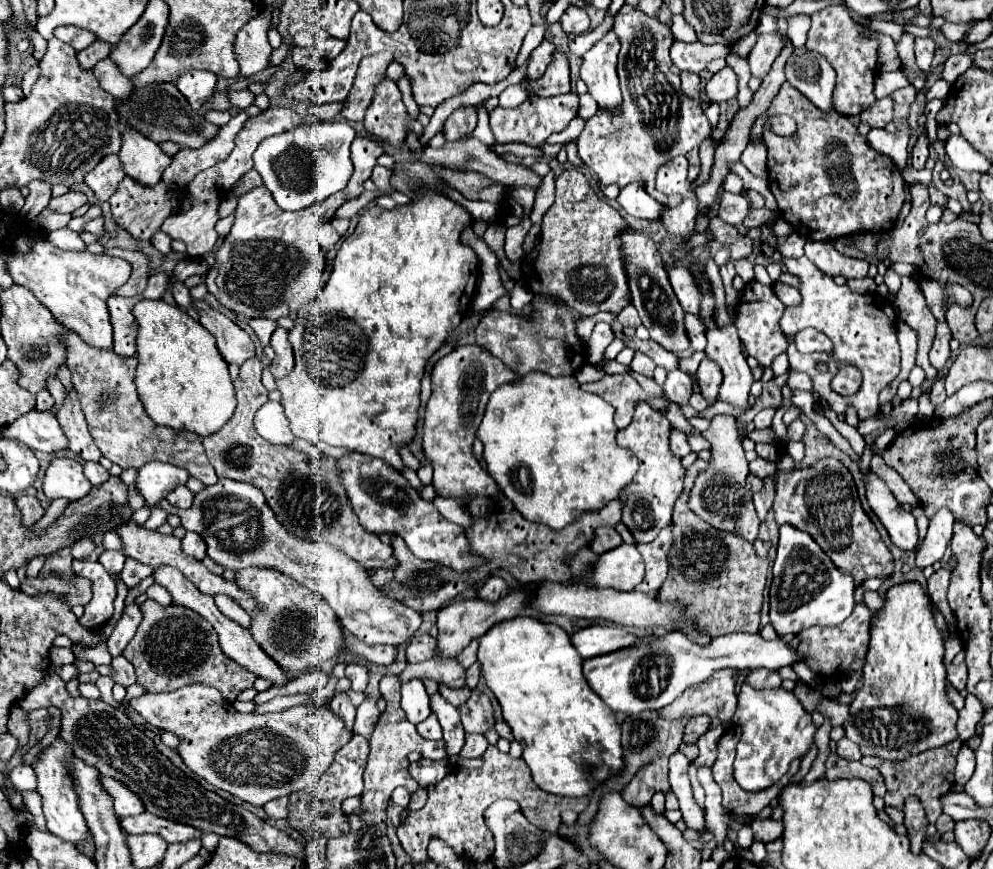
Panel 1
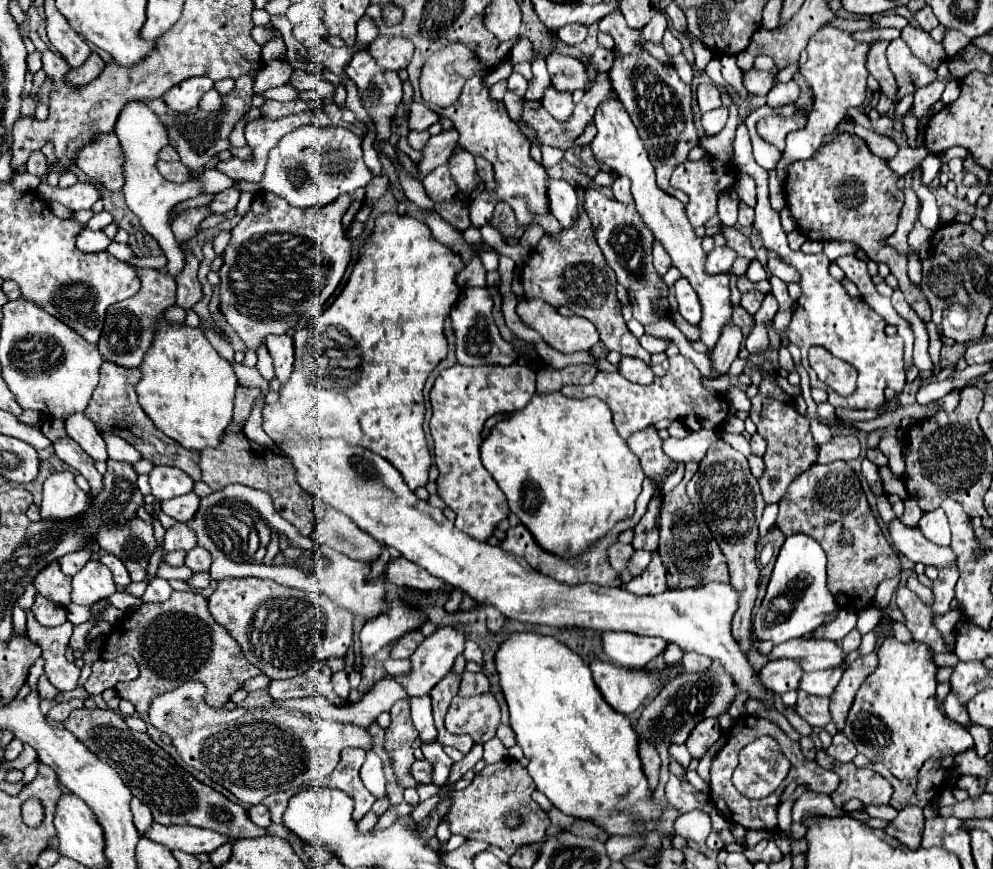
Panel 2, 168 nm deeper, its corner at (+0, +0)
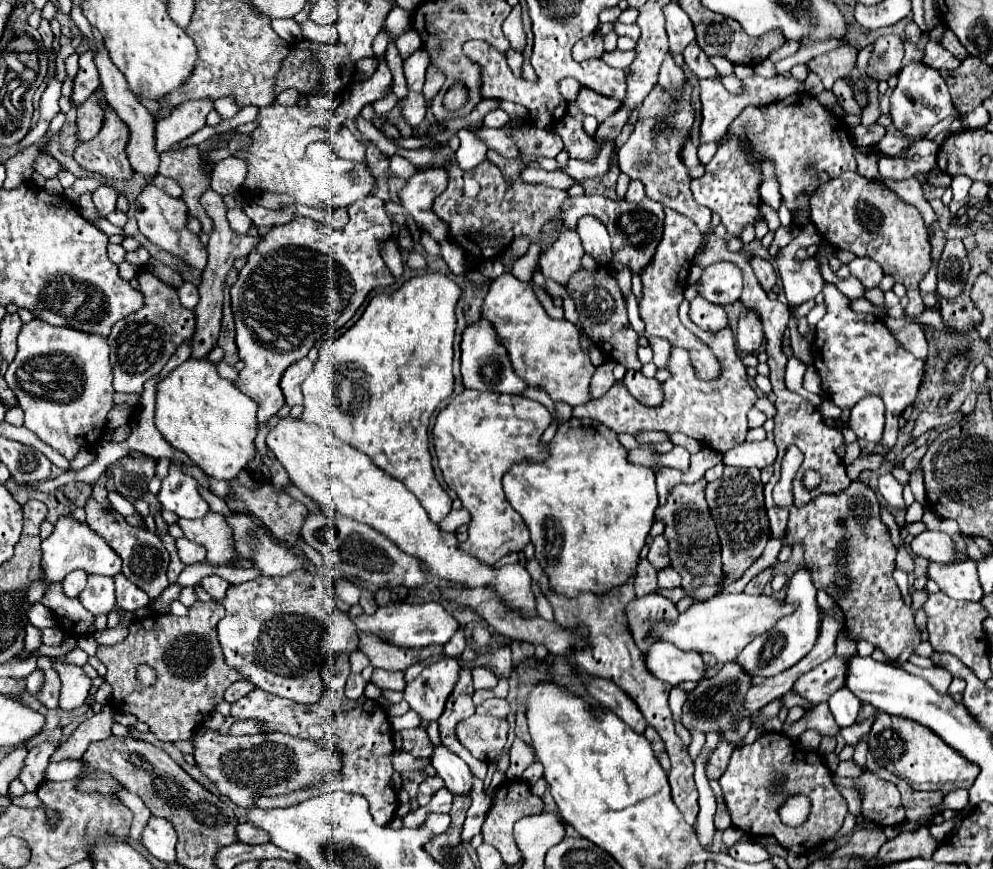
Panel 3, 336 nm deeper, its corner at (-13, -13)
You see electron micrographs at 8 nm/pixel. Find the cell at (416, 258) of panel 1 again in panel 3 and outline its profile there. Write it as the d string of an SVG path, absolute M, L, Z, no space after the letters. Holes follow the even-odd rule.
M422 274L406 280L394 292L376 294L352 328L348 328L340 338L322 344L314 368L302 384L302 420L306 420L306 416L308 420L322 420L322 414L328 414L334 434L342 442L358 446L358 450L368 454L376 466L400 480L420 500L432 522L440 522L452 506L450 496L436 480L432 468L428 424L436 406L448 398L454 388L452 340L456 330L454 310L460 296L462 288L446 274Z

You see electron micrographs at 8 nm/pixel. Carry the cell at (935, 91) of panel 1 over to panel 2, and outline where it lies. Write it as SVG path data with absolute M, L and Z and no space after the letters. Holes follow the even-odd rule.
M951 79L947 85L945 85L945 91L943 91L943 103L945 105L949 105L949 103L953 103L957 97L959 97L959 81L957 79Z

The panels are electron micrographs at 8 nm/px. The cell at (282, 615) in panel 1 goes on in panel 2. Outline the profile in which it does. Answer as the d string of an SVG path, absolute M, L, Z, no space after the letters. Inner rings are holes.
M221 579L209 595L209 613L213 619L239 643L245 659L261 669L269 679L291 679L305 673L315 661L325 661L331 655L345 655L353 637L353 615L339 605L333 605L323 593L301 591L277 585L269 579Z

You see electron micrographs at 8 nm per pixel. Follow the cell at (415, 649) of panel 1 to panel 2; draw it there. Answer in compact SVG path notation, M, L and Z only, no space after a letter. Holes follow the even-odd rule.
M411 631L407 633L405 637L401 637L397 643L391 645L391 657L393 659L407 659L415 649L417 645L425 639L425 635L421 631Z

